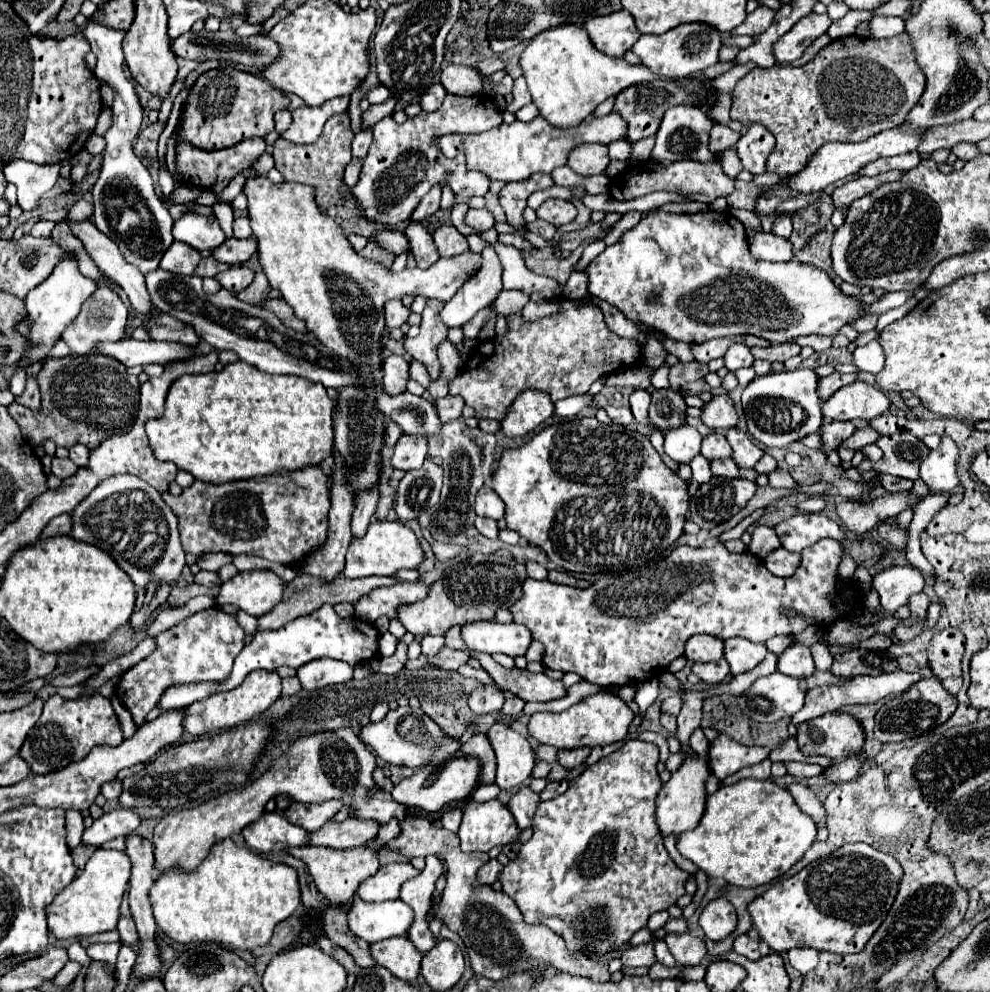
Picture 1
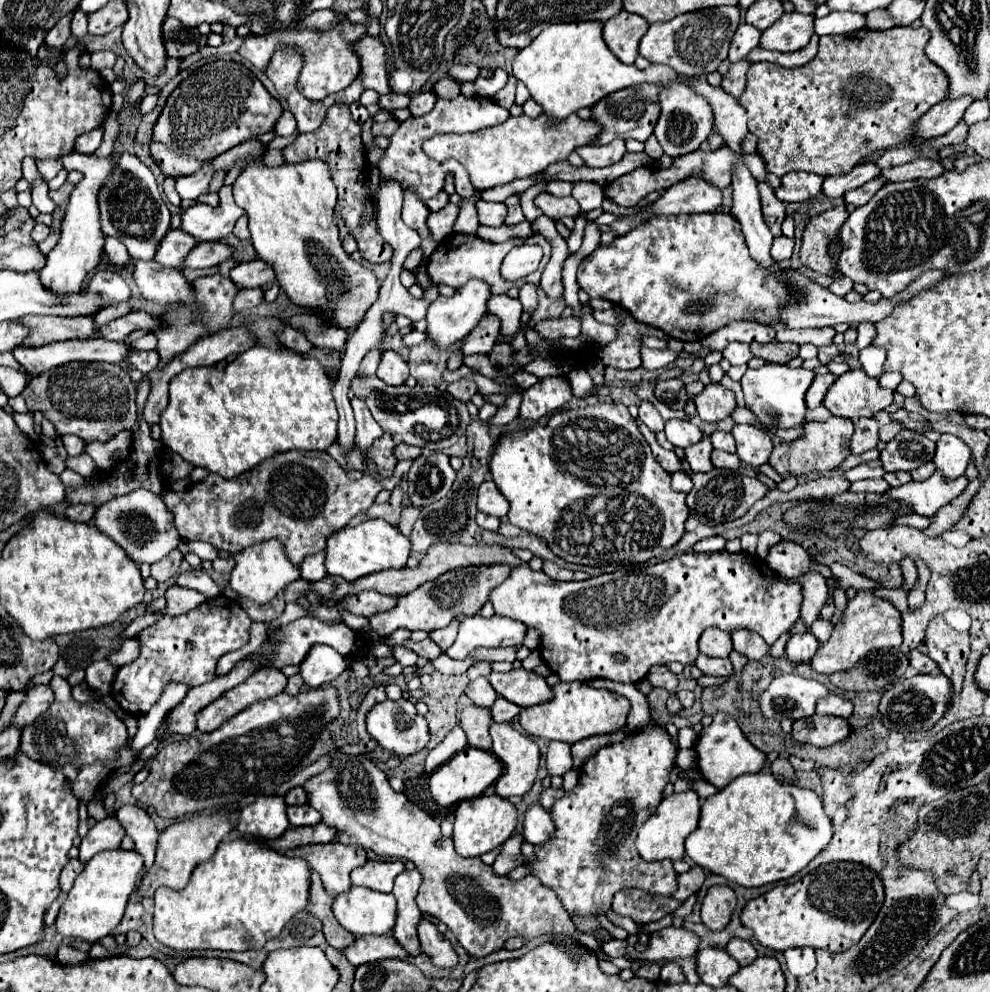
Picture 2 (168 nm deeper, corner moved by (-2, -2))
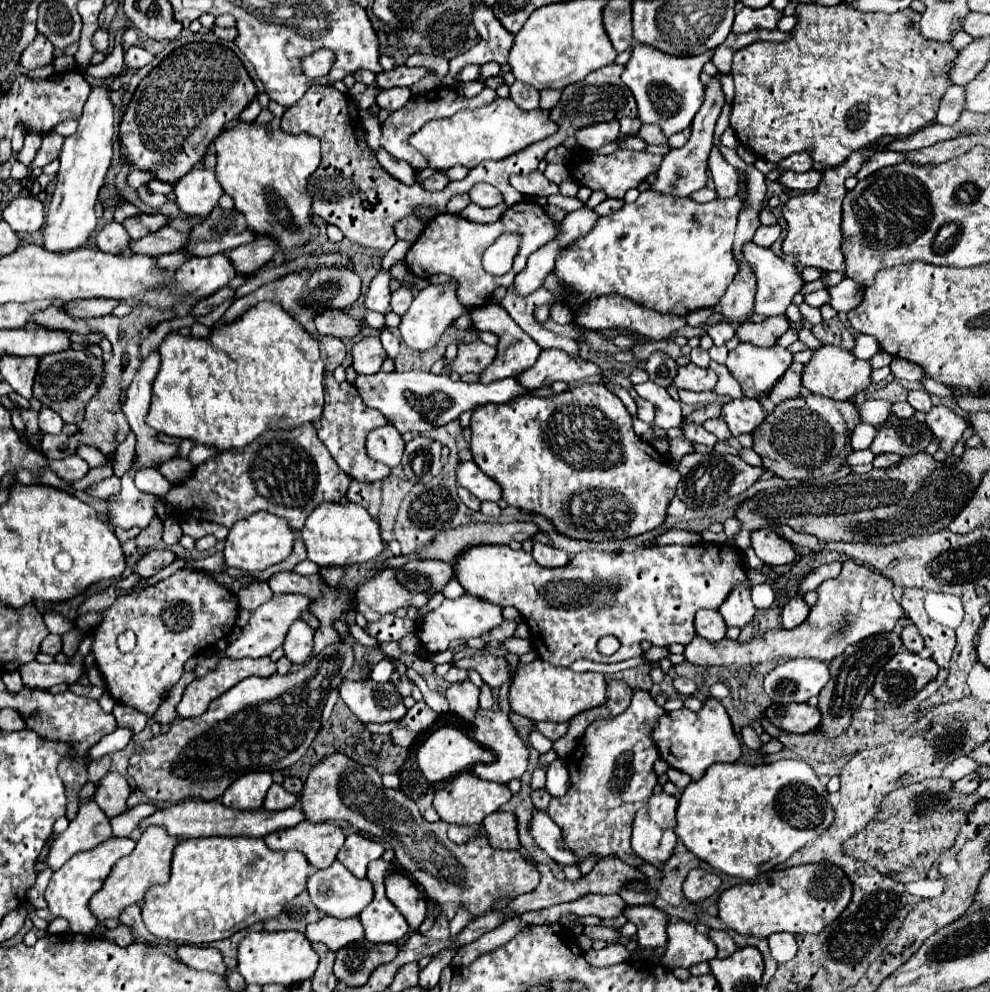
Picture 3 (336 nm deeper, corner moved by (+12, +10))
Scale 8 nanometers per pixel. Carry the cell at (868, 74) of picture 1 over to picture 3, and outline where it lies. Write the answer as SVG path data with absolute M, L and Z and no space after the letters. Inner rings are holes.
M814 3L798 5L796 13L798 13L798 23L792 31L794 37L790 41L786 41L786 43L758 41L758 43L752 43L734 53L734 63L732 63L730 75L734 77L734 83L736 83L736 97L732 101L730 127L734 129L734 133L742 145L750 147L758 157L762 157L764 161L770 161L770 163L778 163L780 159L784 159L792 153L812 149L814 161L818 161L826 167L838 167L846 161L846 157L850 153L864 149L866 145L872 145L872 143L880 141L882 137L906 137L936 119L938 103L940 103L942 95L946 93L946 89L950 87L948 71L954 67L954 59L958 53L954 51L952 45L942 47L940 43L930 43L928 39L918 37L918 21L922 17L920 13L916 13L912 9L904 9L898 13L860 13L860 11L854 11L852 7L842 7L842 5L820 7Z

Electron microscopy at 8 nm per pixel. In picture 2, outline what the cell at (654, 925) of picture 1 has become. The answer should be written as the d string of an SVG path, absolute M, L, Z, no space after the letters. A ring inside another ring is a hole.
M612 909L607 912L607 918L615 925L625 929L629 934L639 934L640 924L634 922L630 917L622 917Z

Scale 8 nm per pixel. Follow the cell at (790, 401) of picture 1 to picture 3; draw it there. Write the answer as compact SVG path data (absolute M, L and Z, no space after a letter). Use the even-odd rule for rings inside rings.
M738 343L734 351L728 353L726 367L740 383L744 397L764 399L778 379L786 373L792 363L792 353L780 345L774 347L754 347L750 343Z

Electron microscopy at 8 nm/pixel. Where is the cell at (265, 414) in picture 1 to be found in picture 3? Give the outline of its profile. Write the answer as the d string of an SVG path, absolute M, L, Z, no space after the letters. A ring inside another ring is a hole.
M258 303L256 307L252 307L250 311L246 311L242 315L242 319L238 319L236 323L226 325L224 329L216 329L212 331L212 335L208 339L194 339L194 337L182 337L178 333L168 333L166 339L160 345L160 355L162 355L162 363L160 363L160 371L156 375L154 387L152 387L152 405L150 405L150 413L146 417L146 423L150 427L154 427L160 433L166 433L170 437L178 437L178 439L190 439L198 445L208 445L214 447L216 451L224 453L224 451L232 451L232 449L240 449L250 445L256 437L260 437L264 431L268 429L294 429L300 427L304 423L314 423L322 417L322 407L324 407L324 363L320 359L318 353L318 343L290 317L286 315L286 311L282 311L282 307L274 305L274 303Z

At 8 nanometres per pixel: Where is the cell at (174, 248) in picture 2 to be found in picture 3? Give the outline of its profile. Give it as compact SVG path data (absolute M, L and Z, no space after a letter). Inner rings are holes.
M140 213L136 217L130 217L126 219L122 225L126 227L126 231L130 233L132 239L142 239L154 231L160 231L162 227L166 227L170 223L170 217L168 215L162 215L162 213L152 213L152 215L146 215L146 213Z

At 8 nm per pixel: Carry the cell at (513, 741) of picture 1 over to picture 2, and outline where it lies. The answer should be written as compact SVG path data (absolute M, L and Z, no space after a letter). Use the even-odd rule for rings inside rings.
M492 723L490 725L490 737L492 737L492 753L498 755L498 759L504 765L504 773L498 777L498 781L494 783L494 791L500 797L512 797L512 795L526 795L534 781L536 781L536 773L540 767L540 751L538 745L522 731L514 729L510 723L508 725L500 725L500 723Z

